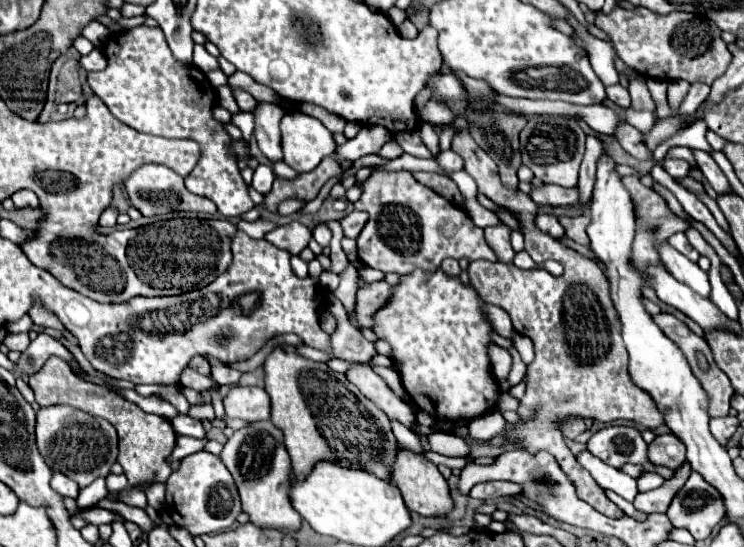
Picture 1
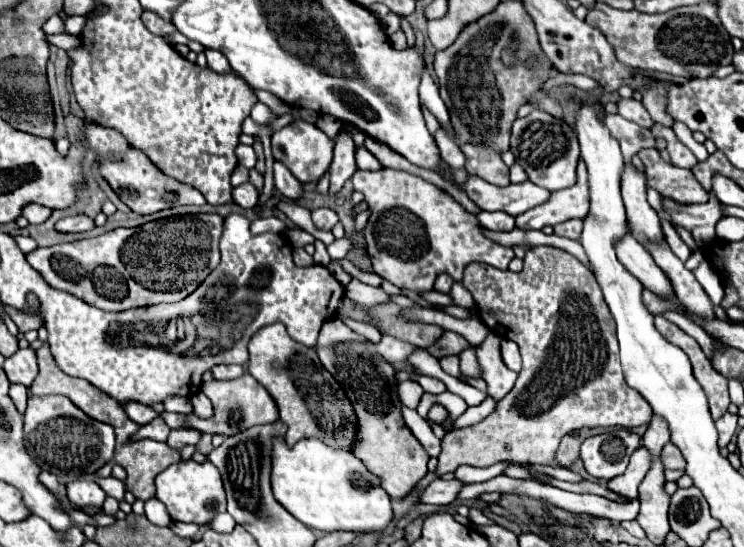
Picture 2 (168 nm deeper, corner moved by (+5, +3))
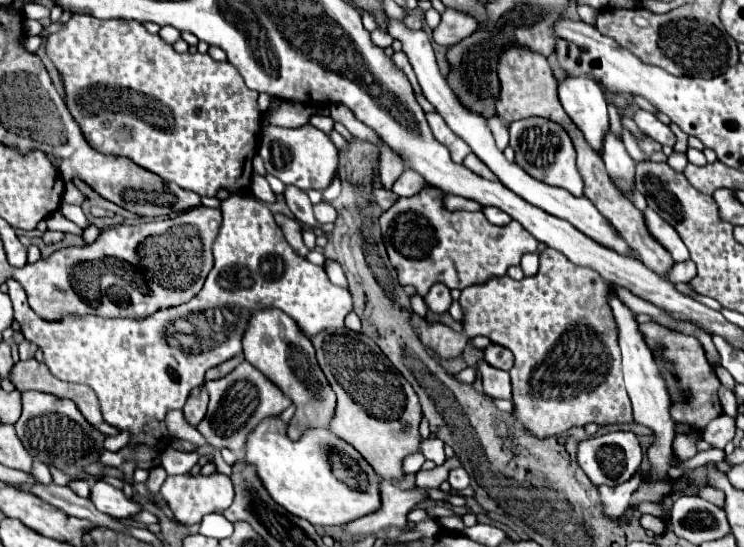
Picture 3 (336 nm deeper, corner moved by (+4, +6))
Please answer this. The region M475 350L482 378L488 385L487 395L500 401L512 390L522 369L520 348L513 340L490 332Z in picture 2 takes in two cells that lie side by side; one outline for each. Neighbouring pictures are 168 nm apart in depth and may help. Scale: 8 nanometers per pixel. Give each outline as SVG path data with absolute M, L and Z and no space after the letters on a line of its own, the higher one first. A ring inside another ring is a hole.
M494 332L488 333L486 339L475 347L478 363L481 367L483 380L487 383L487 395L500 401L512 390L518 373L510 370L501 352L501 336Z
M508 338L501 339L501 352L504 364L510 370L519 373L520 369L522 369L522 360L518 344L513 342L513 340L508 340Z

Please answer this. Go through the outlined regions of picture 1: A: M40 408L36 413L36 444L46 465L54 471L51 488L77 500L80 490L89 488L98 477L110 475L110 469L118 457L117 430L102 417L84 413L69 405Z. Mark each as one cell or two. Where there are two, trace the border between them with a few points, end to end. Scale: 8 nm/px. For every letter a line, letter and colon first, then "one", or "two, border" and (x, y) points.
A: two, border (54, 472), (62, 472), (71, 478), (80, 489)

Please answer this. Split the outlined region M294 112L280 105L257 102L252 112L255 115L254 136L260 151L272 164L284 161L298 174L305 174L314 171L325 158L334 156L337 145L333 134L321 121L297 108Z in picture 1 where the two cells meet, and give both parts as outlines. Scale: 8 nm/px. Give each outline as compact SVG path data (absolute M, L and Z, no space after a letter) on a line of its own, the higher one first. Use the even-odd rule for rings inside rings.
M257 102L252 112L255 115L254 136L257 145L272 164L284 161L280 121L286 112L283 106L265 102Z
M297 108L294 109L294 112L291 113L290 110L287 110L280 121L282 155L284 156L285 164L292 167L298 174L305 174L314 171L325 158L334 156L337 145L333 134L329 132L329 129L325 128L321 121L306 115L306 113Z

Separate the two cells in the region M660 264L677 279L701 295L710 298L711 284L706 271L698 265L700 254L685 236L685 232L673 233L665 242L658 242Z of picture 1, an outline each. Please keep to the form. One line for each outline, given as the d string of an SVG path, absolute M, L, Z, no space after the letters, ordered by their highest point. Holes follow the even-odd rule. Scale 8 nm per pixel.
M685 232L673 233L669 236L668 243L671 247L674 247L679 253L682 253L687 259L693 263L697 263L700 254L695 247L692 247L691 243L685 236Z
M668 240L658 242L657 251L659 254L660 264L677 279L680 283L687 285L701 295L701 298L710 298L711 284L706 271L699 267L698 263L679 253L674 247L671 247Z

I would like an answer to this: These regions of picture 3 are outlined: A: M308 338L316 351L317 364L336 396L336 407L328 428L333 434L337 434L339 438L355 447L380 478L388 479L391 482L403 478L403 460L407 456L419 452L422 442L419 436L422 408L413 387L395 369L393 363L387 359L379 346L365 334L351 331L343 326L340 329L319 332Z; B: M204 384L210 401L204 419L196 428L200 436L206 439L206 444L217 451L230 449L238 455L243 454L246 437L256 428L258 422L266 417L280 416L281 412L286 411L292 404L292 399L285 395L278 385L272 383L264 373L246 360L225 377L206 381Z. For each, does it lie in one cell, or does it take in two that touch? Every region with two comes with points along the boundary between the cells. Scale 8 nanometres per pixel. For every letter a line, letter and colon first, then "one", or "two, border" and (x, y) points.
A: one
B: one

